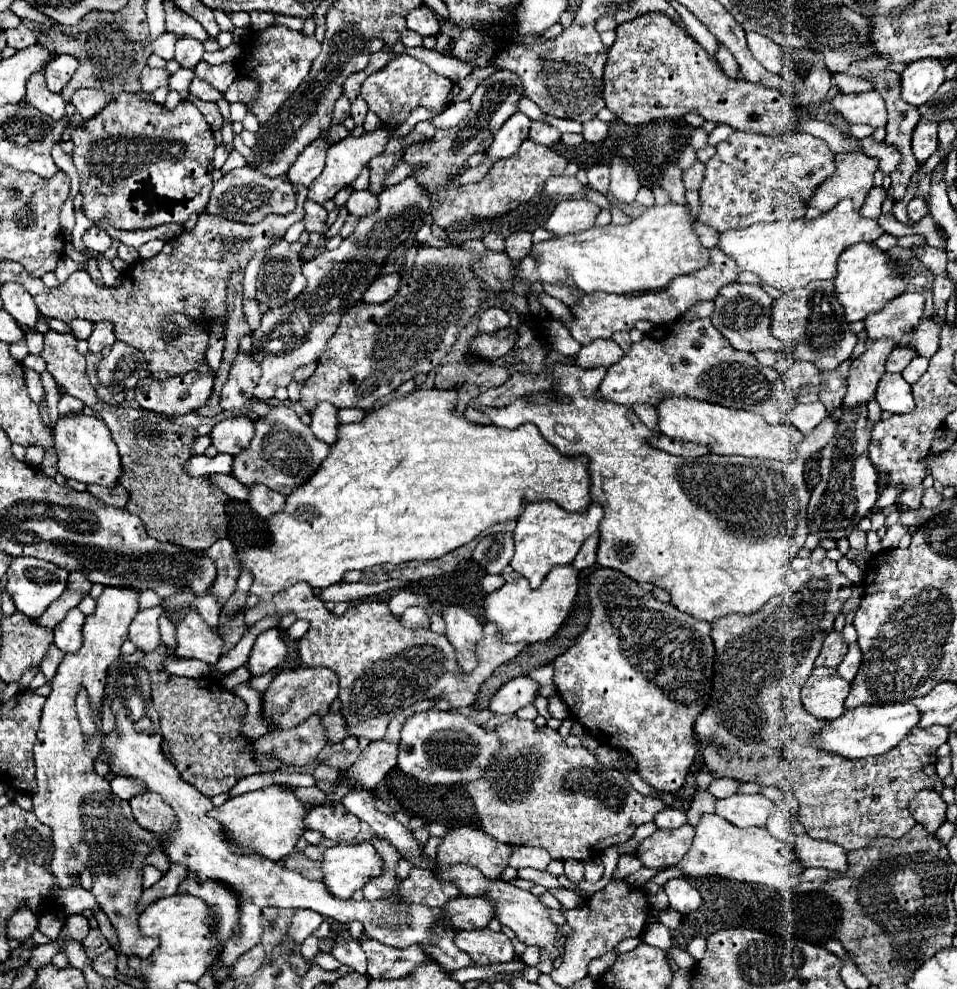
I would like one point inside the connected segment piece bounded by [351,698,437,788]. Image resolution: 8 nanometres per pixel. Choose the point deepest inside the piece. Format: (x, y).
(379, 757)

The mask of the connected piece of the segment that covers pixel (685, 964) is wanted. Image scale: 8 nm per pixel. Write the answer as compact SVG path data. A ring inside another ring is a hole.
M671 948L671 954L673 954L673 960L677 962L679 968L693 968L695 966L695 958L689 952L679 950L679 948Z

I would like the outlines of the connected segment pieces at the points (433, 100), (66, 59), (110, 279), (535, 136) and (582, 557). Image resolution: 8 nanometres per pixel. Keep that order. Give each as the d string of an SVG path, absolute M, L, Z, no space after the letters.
M397 56L391 60L385 68L373 72L361 86L361 96L369 104L369 110L373 110L383 122L389 122L389 114L395 112L405 112L409 114L417 106L441 110L443 104L447 102L447 96L453 88L453 82L449 78L443 78L435 74L427 64L411 58L411 56Z
M59 56L55 58L55 62L51 62L51 66L45 68L45 82L47 82L47 88L55 94L59 94L65 84L71 80L71 76L75 74L79 66L79 60L73 58L73 56Z
M95 256L98 269L106 286L116 287L121 283L121 273L113 268L111 262L103 256Z
M533 122L531 124L531 132L529 132L529 140L543 144L543 146L551 146L561 138L561 132L549 124L541 124L541 122Z
M599 532L591 534L591 536L587 538L587 542L581 546L579 554L577 554L575 560L573 560L575 570L591 568L591 566L595 564L595 560L597 560L597 546L599 546Z

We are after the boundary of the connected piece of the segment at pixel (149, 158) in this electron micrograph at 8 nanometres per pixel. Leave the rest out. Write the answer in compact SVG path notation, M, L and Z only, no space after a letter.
M119 92L111 98L111 102L93 118L83 120L71 134L71 142L75 146L73 150L73 162L77 168L77 174L81 178L81 196L83 196L83 214L91 220L91 222L99 222L99 220L109 220L109 224L117 230L141 230L141 228L153 228L159 224L167 224L167 222L177 222L177 224L185 224L191 214L201 214L203 206L207 206L207 198L213 190L213 154L215 154L215 142L213 142L213 132L209 128L209 124L205 122L203 114L195 108L193 102L181 102L173 112L165 110L159 104L147 102L145 98L141 98L139 94L133 92Z

